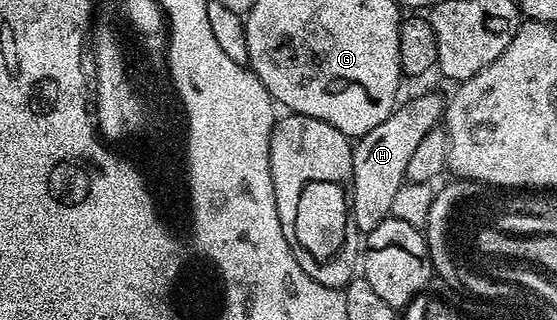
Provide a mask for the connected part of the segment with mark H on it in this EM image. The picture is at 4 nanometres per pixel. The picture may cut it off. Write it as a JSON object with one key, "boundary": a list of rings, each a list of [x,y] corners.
{"boundary":[[[422,93],[411,101],[403,100],[384,119],[384,123],[372,127],[364,136],[357,138],[353,146],[354,198],[352,215],[359,234],[365,235],[375,229],[381,221],[391,216],[392,203],[406,180],[408,162],[412,160],[417,145],[428,135],[428,131],[439,128],[444,117],[444,97],[438,93]]]}

